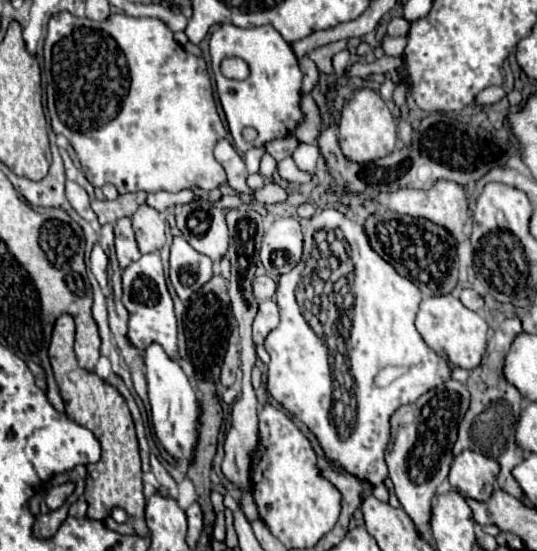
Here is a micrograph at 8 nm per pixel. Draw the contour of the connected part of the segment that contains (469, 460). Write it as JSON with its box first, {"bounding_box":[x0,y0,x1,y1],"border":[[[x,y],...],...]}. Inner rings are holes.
{"bounding_box":[449,451,497,501],"border":[[[461,451],[451,463],[449,483],[453,489],[475,501],[487,501],[493,493],[497,473],[497,461],[483,457],[475,451]]]}

